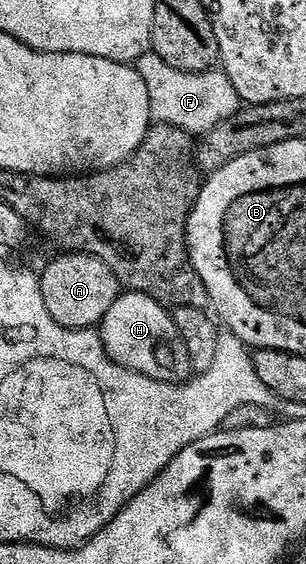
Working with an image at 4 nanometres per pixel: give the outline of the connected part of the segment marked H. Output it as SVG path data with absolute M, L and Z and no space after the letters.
M121 292L120 298L110 307L110 311L98 326L98 332L104 350L110 360L123 369L129 369L135 373L146 375L155 381L164 381L168 385L179 385L187 382L193 376L192 360L190 351L186 351L186 343L174 323L172 313L165 306L145 293Z

